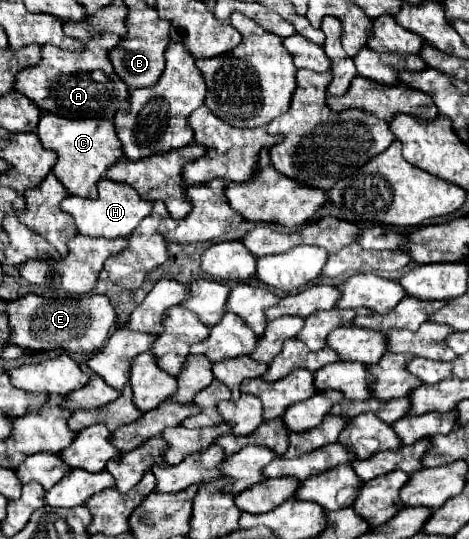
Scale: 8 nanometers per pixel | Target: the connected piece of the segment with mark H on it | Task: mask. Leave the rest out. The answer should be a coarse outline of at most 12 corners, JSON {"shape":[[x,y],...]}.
{"shape":[[100,179],[96,199],[70,195],[62,209],[82,235],[130,237],[152,203]]}

